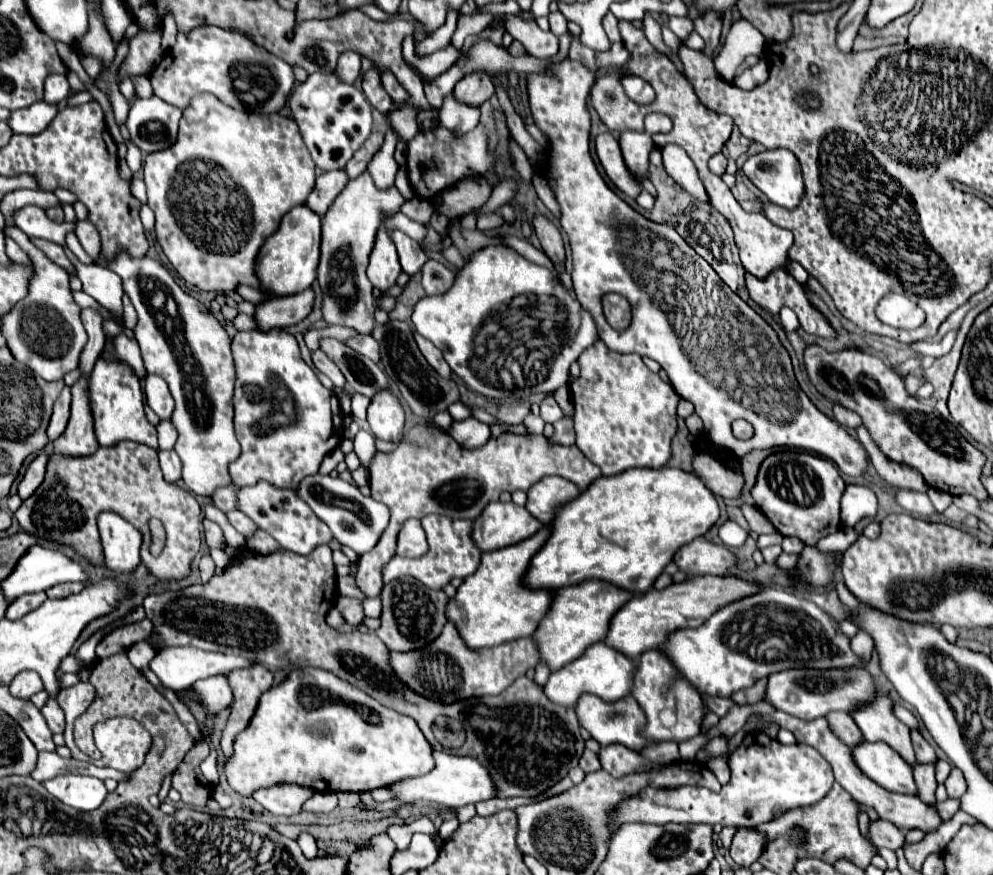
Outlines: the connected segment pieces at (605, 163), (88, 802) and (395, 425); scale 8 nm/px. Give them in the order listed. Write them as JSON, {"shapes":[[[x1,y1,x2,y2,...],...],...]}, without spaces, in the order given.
{"shapes":[[[597,134,595,138,595,150,599,156,599,162,605,170,605,174,609,176,609,180,627,196,637,198,637,194,641,192,639,182,635,182,635,178,631,176,631,172,627,170,623,156,621,156,621,148,619,142,609,134]],[[63,774,59,778,51,778,43,782,43,786,59,802,85,812,99,808,99,804,107,796,105,784,99,778,81,776,81,774]],[[381,390,369,404,367,422,371,432,379,440,399,442,405,424,405,412,399,404,399,398,391,390]]]}

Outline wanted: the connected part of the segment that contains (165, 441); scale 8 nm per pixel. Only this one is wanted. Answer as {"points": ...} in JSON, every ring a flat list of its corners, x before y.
{"points":[[161,420,157,424,157,432,159,432,159,448,161,450,173,450,173,446,177,442,177,430,175,430,173,422]]}

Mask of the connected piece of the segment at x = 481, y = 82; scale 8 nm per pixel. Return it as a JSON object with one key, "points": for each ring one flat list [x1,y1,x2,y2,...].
{"points":[[477,72,463,76,453,92,459,98,459,102,465,102,469,106,481,106,495,94,495,84,491,82,489,74]]}

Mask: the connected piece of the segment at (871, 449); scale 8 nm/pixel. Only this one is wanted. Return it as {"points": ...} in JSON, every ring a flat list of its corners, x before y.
{"points":[[865,426,857,428,857,438,861,440,863,448,867,450,871,462,875,464,879,476,885,482,889,482,889,484,893,484,897,488,911,488,911,490,919,490,919,492,927,492,929,490,927,482,923,486,923,476,917,470,913,470,909,466,903,466,903,464,897,464,897,462,889,460,885,454,881,454,881,450,875,446,875,442,871,440,869,432,865,430]]}

